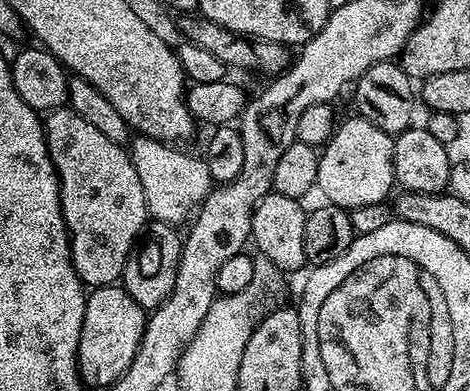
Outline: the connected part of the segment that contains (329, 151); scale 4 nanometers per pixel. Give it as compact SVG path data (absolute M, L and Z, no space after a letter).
M352 117L340 124L334 130L328 143L319 151L319 173L317 174L318 192L325 194L324 198L337 207L352 209L359 205L375 205L386 202L390 197L389 190L394 190L393 177L393 140L394 136L387 134L379 125L371 125L371 121L360 117Z

